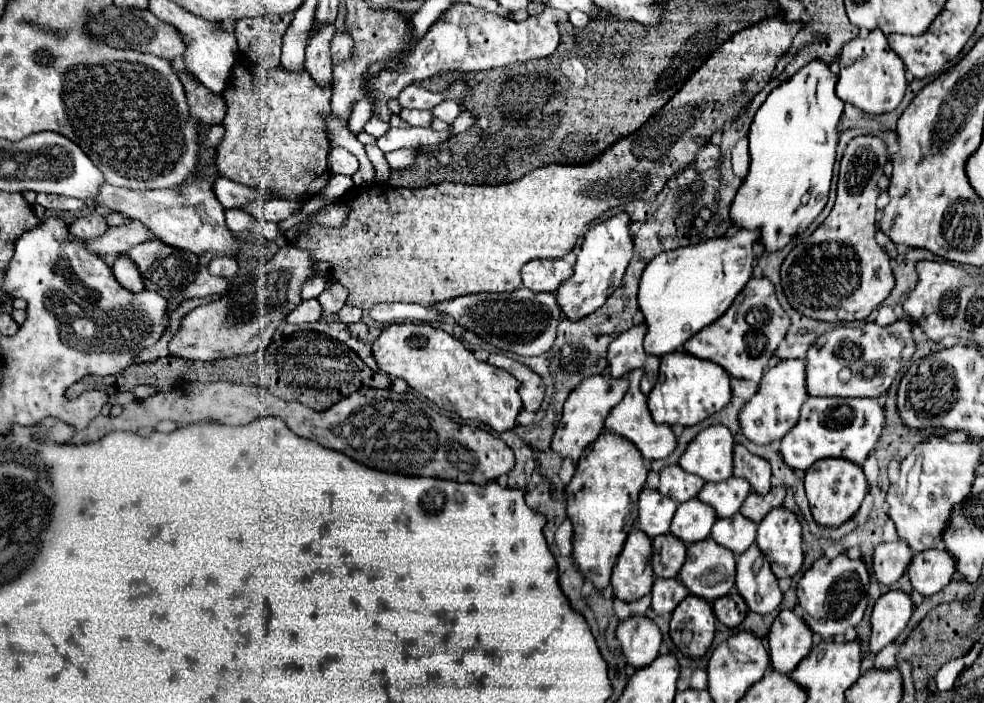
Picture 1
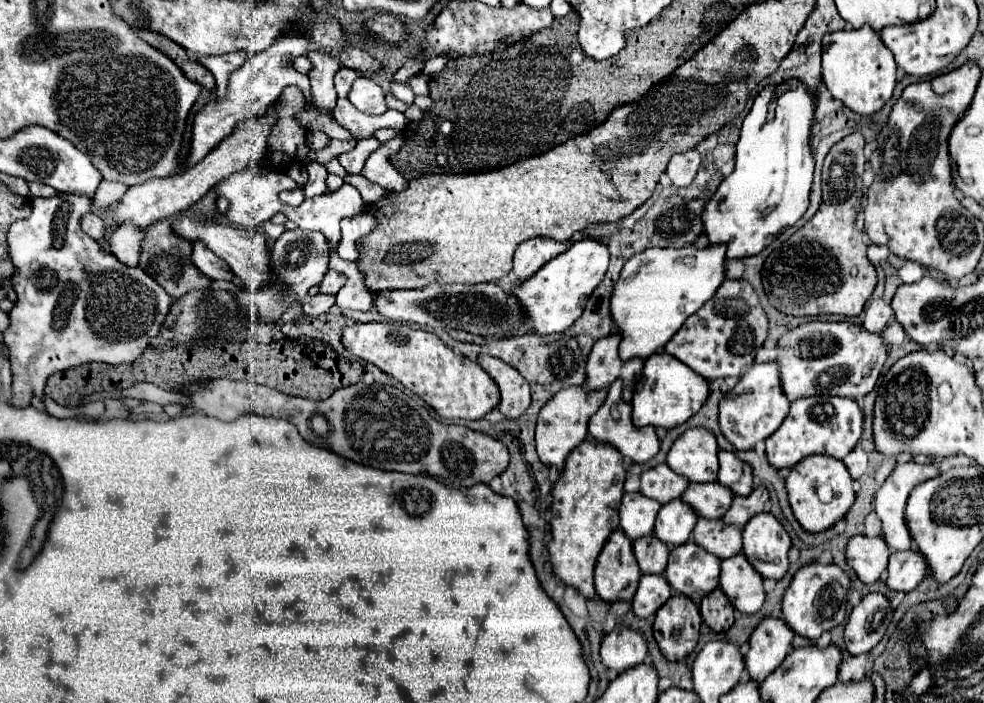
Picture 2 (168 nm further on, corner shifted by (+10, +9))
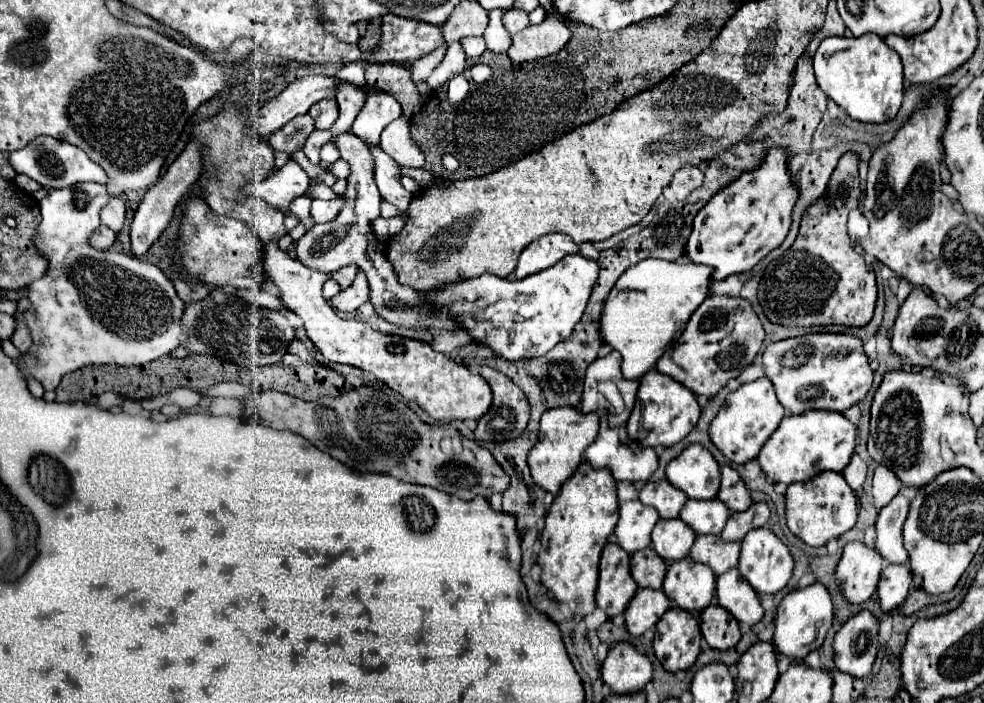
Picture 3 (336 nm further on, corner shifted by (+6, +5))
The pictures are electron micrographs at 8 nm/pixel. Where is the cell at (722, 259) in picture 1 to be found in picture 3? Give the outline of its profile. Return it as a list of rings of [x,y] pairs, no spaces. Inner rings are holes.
[[[644,259],[622,273],[612,287],[602,317],[600,335],[622,355],[622,373],[626,379],[640,379],[656,367],[666,345],[678,337],[690,315],[710,295],[712,269],[696,263]]]

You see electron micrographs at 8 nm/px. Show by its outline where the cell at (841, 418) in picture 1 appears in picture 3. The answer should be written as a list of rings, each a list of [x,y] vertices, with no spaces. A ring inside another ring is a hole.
[[[808,411],[800,413],[796,417],[788,415],[772,433],[764,449],[758,453],[758,461],[762,471],[776,483],[796,483],[796,481],[808,481],[818,471],[842,471],[856,447],[856,425],[848,421],[842,413],[832,411]]]

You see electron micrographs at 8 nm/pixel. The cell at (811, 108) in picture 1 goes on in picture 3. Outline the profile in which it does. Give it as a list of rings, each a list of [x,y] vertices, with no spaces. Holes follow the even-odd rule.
[[[786,147],[768,149],[758,169],[742,173],[698,211],[686,243],[686,255],[694,263],[714,267],[712,279],[750,271],[788,235],[798,197],[800,189],[790,175],[790,151]]]

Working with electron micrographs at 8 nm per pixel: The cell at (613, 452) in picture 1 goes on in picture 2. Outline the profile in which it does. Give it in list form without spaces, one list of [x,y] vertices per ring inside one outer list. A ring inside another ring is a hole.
[[[586,439],[568,455],[566,467],[562,469],[556,485],[552,487],[552,505],[550,505],[552,539],[546,543],[548,561],[554,567],[554,575],[566,587],[576,589],[586,599],[592,599],[596,595],[596,591],[594,591],[596,557],[600,555],[600,549],[604,547],[610,533],[618,529],[618,507],[620,507],[620,497],[624,493],[624,489],[622,489],[624,479],[626,479],[626,471],[622,465],[622,457],[616,453],[616,449],[608,449],[608,445],[596,445],[594,441]]]

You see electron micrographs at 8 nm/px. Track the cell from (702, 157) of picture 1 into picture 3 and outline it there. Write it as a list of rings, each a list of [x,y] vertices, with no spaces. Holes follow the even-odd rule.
[[[682,167],[676,175],[674,175],[674,179],[672,179],[672,183],[670,183],[670,187],[672,187],[672,191],[676,193],[676,197],[682,201],[684,197],[688,197],[694,189],[698,189],[700,185],[702,185],[702,181],[704,181],[704,173],[698,169],[698,167]]]

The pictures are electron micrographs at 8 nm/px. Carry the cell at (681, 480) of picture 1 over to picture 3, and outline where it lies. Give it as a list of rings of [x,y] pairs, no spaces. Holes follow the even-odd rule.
[[[664,479],[664,481],[648,481],[640,491],[640,501],[644,505],[654,507],[660,513],[660,519],[674,519],[678,517],[688,497],[684,497],[680,489],[676,489],[668,479]]]

